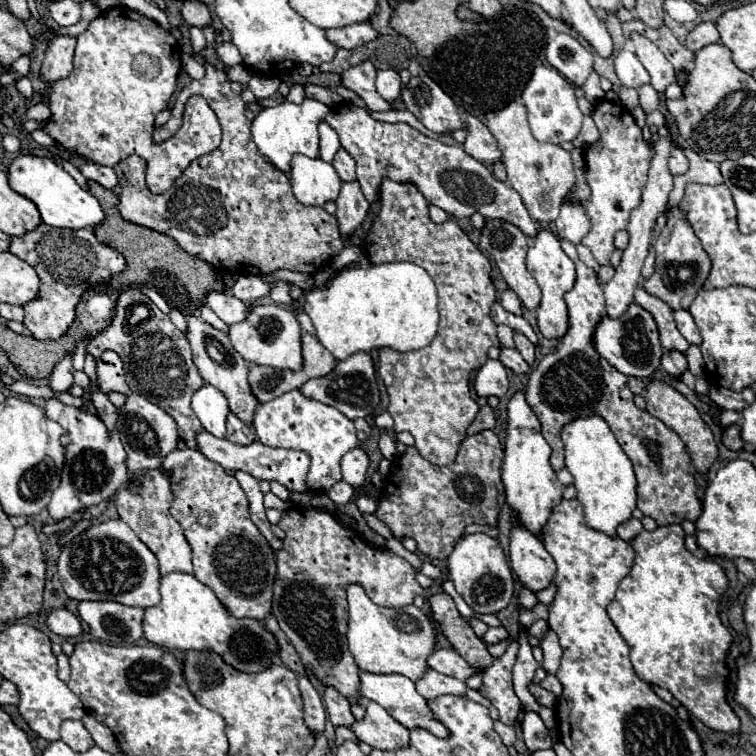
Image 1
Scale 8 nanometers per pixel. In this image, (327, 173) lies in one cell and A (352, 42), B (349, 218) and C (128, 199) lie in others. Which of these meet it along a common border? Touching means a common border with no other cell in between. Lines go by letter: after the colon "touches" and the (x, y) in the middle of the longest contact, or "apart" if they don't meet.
A: apart
B: touches (339, 191)
C: touches (297, 198)

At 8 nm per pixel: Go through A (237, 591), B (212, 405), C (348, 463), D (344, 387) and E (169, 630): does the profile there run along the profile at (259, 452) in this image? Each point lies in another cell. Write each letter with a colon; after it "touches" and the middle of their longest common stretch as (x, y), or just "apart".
A: touches (212, 460)
B: touches (214, 434)
C: apart
D: apart
E: apart

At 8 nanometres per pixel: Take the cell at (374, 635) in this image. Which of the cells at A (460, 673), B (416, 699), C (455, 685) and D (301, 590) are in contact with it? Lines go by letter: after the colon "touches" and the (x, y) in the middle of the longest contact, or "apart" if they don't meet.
A: touches (429, 656)
B: touches (389, 673)
C: touches (423, 675)
D: touches (348, 615)

